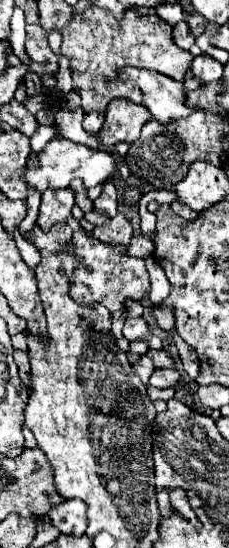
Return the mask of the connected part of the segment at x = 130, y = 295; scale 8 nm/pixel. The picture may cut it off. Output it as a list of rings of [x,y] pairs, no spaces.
[[[79,229],[73,233],[73,239],[67,243],[69,253],[79,259],[77,269],[69,275],[69,297],[77,303],[101,303],[111,313],[125,309],[125,301],[141,301],[149,293],[149,275],[145,261],[129,257],[123,245],[109,245],[95,241],[91,233]]]

